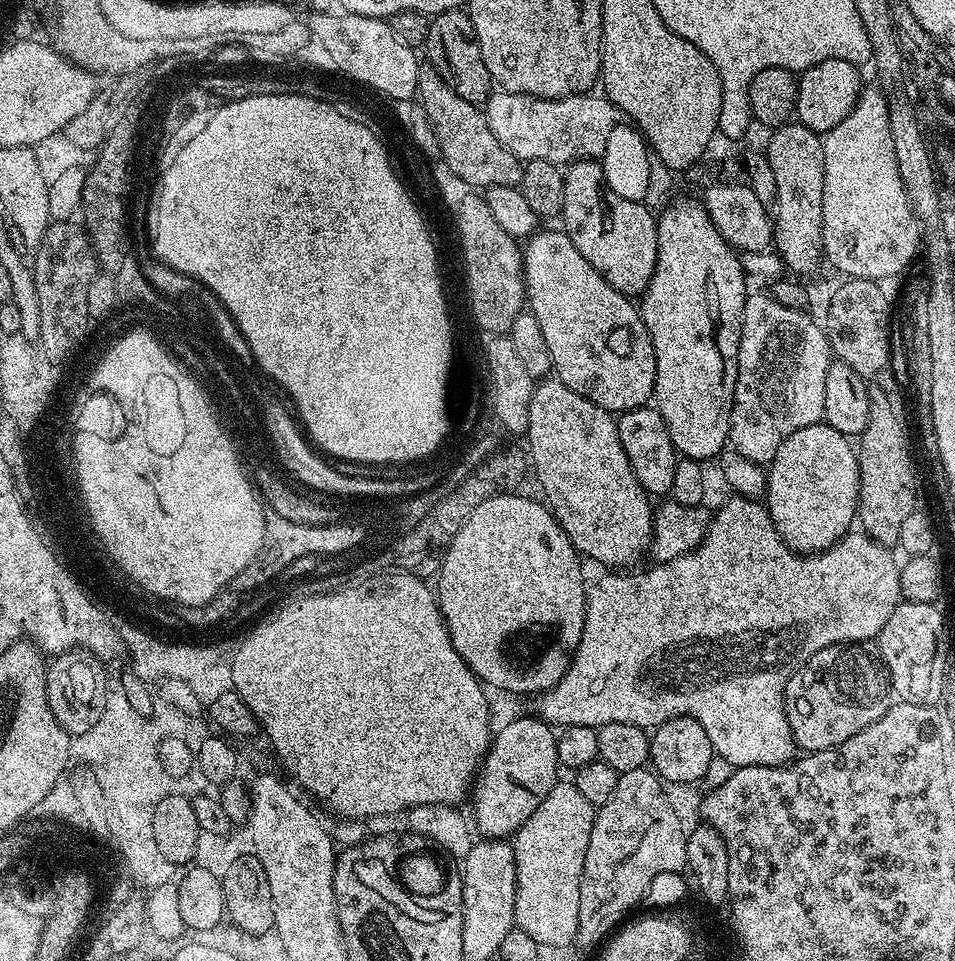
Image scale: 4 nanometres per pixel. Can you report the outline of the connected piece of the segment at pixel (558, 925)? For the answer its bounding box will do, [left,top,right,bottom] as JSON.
[511,782,597,944]

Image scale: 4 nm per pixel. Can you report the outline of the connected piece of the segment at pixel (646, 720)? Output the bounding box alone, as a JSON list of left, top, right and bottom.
[539,495,902,769]

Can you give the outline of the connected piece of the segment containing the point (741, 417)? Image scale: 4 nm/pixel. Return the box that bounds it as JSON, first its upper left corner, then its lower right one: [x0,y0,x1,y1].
[728,291,834,466]

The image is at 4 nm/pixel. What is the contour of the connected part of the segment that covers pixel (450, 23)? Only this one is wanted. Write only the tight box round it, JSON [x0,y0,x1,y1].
[427,8,494,106]

